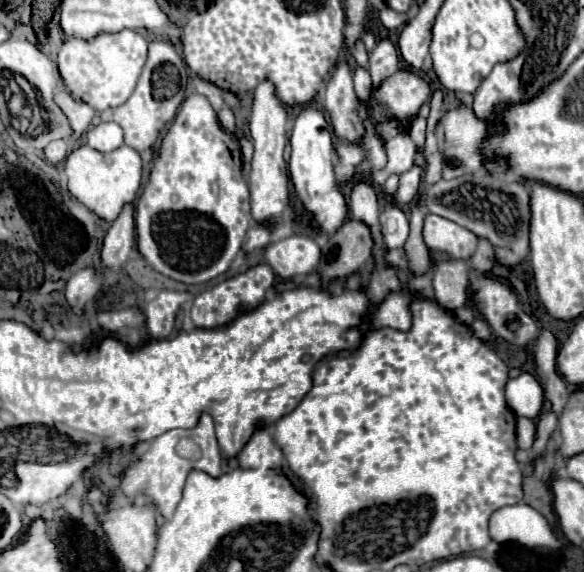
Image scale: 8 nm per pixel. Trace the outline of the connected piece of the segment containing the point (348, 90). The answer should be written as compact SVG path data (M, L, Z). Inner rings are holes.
M347 63L335 67L323 95L323 109L327 111L329 123L335 131L335 137L341 137L349 143L357 143L365 135L365 127L357 111L357 95L353 91L353 75Z

